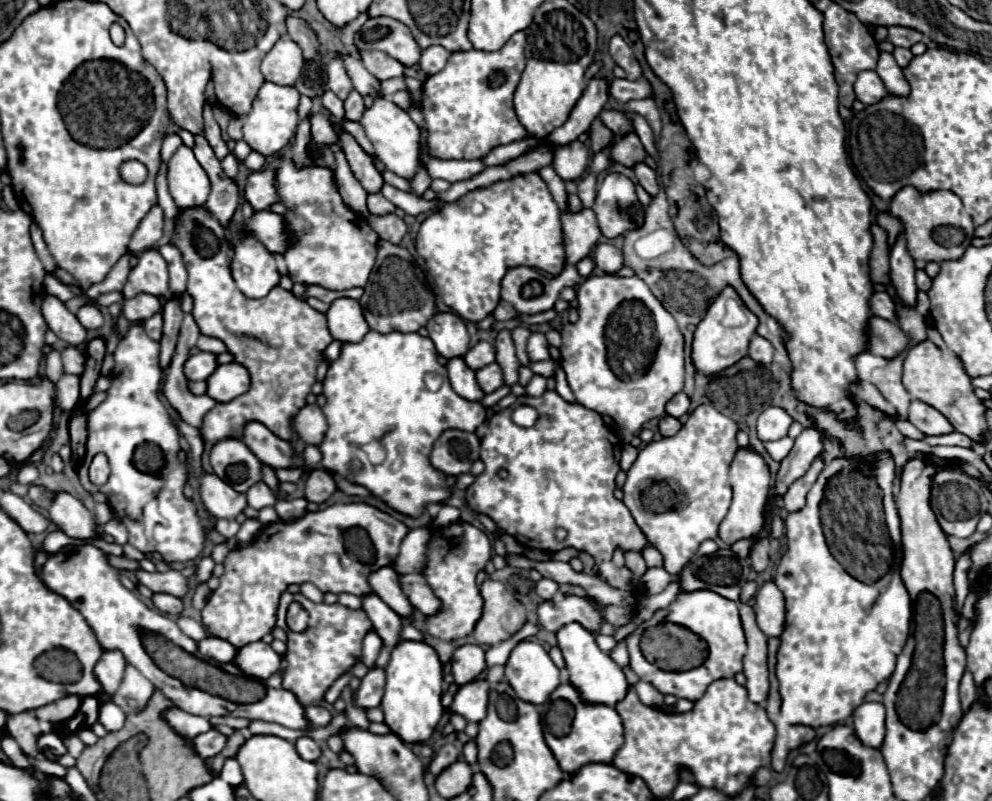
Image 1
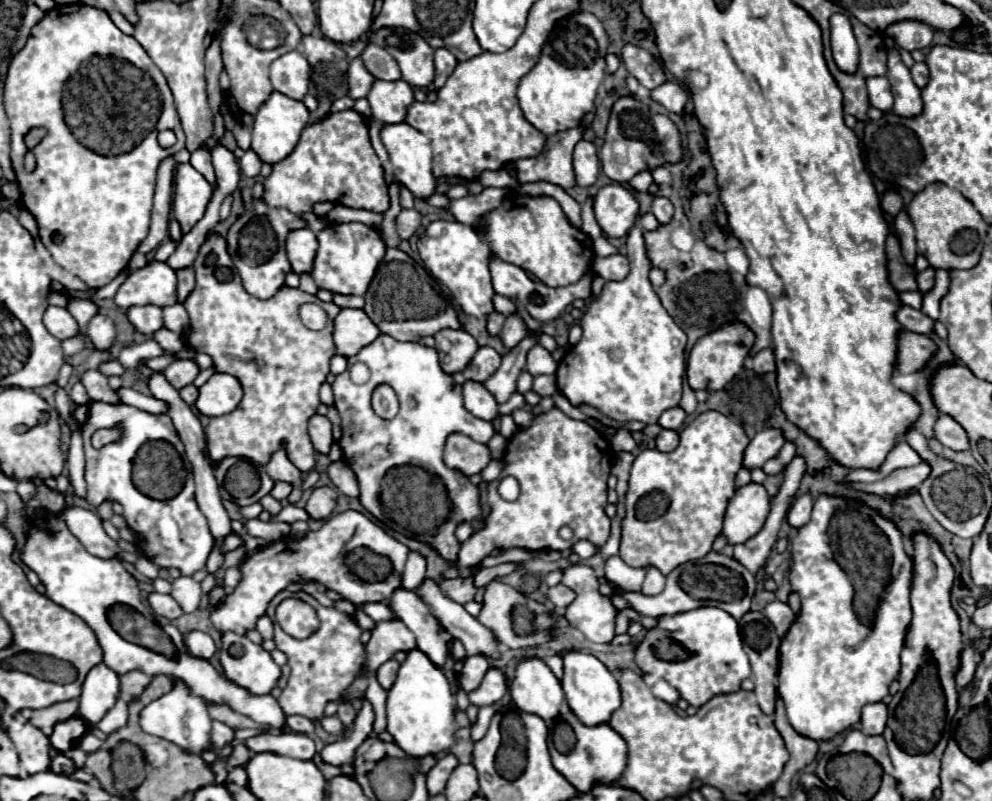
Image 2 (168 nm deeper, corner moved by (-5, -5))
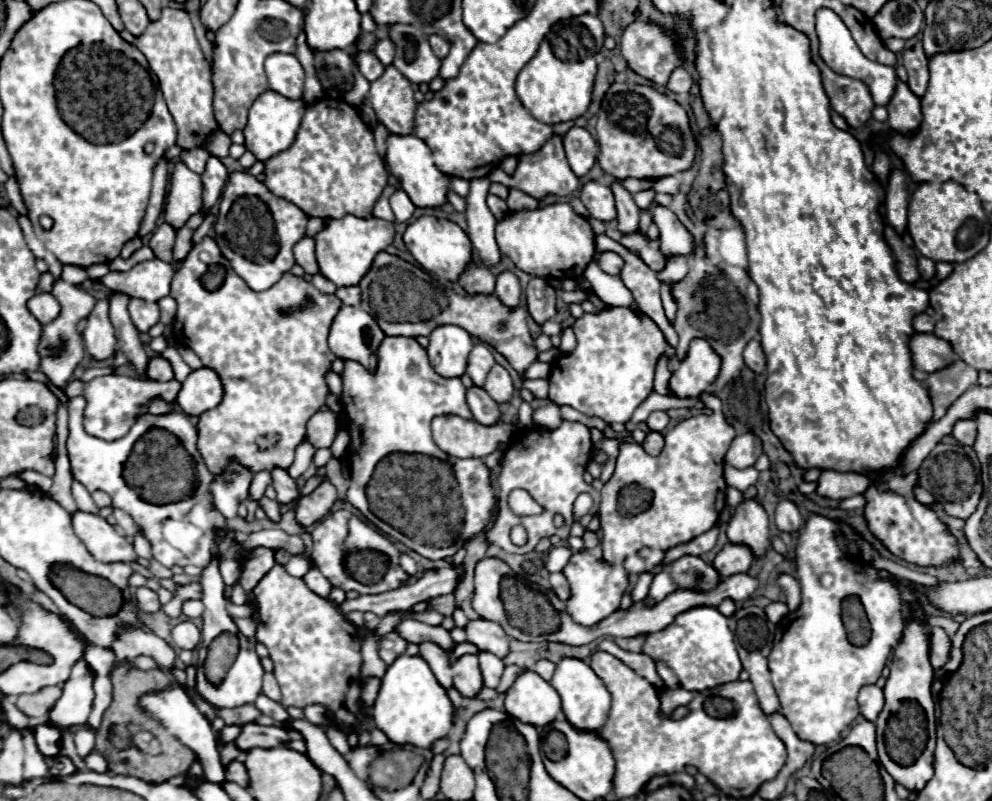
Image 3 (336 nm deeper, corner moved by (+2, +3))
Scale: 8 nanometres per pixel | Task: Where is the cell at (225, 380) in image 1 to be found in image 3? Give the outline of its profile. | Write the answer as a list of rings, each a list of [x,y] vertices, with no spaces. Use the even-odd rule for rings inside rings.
[[[210,368],[194,370],[184,382],[176,398],[180,408],[190,416],[200,416],[206,410],[216,408],[224,398],[220,376]]]

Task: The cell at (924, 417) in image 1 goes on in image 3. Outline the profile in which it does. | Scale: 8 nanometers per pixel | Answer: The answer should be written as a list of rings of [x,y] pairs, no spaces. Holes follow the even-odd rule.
[[[958,420],[958,422],[952,426],[952,436],[954,436],[956,442],[960,442],[960,444],[974,444],[976,424],[972,424],[972,420]]]

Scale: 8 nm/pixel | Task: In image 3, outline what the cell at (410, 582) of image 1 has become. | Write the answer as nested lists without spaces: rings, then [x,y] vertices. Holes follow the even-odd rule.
[[[484,618],[468,620],[464,632],[466,632],[466,642],[478,646],[480,652],[490,652],[498,658],[504,658],[508,654],[510,638],[496,622]]]

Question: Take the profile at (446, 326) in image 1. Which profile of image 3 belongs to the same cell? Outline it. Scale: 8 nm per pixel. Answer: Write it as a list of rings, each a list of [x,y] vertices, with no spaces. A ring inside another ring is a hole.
[[[438,326],[430,334],[428,358],[432,368],[446,378],[462,376],[472,350],[470,334],[460,326]]]

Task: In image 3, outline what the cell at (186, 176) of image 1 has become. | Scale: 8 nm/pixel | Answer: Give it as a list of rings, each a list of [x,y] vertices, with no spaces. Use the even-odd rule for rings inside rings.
[[[176,162],[174,172],[170,176],[170,192],[164,208],[166,222],[180,230],[186,220],[200,210],[202,196],[202,180],[196,172],[192,172],[184,162]]]

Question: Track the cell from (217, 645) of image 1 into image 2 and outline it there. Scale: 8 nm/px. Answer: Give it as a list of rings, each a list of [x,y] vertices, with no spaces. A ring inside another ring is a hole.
[[[193,630],[191,634],[187,634],[187,648],[195,658],[205,658],[205,660],[217,652],[213,638],[199,630]]]

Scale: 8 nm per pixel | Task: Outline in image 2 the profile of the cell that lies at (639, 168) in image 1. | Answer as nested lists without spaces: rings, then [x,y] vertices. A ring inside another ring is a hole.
[[[653,198],[653,216],[659,220],[659,224],[669,224],[673,218],[673,204],[667,198]]]

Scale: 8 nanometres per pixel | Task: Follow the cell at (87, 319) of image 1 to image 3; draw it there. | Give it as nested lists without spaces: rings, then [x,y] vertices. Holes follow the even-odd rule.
[[[100,300],[90,316],[86,318],[86,328],[82,332],[84,346],[94,360],[106,360],[116,352],[114,328],[108,318],[108,300]]]

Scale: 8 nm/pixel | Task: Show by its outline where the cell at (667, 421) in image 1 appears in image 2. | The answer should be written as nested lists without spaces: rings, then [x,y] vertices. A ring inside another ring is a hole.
[[[661,430],[661,434],[655,438],[655,448],[659,452],[673,452],[679,444],[679,434],[675,430]]]

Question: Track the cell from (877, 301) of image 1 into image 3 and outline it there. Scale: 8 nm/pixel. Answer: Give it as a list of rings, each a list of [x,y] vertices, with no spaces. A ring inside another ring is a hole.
[[[916,314],[914,316],[914,330],[916,332],[932,332],[934,330],[934,320],[928,314]]]

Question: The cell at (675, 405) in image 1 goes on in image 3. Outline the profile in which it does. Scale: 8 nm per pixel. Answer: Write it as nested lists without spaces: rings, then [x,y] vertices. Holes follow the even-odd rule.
[[[656,410],[648,416],[646,424],[650,426],[650,430],[656,430],[656,432],[664,432],[668,426],[670,426],[670,416],[662,410]]]

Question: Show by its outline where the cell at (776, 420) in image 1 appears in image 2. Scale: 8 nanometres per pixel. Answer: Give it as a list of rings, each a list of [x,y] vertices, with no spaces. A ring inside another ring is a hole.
[[[761,430],[755,434],[755,438],[749,442],[747,452],[743,454],[743,466],[749,470],[761,468],[769,458],[773,458],[781,446],[785,444],[783,434],[779,430]]]

